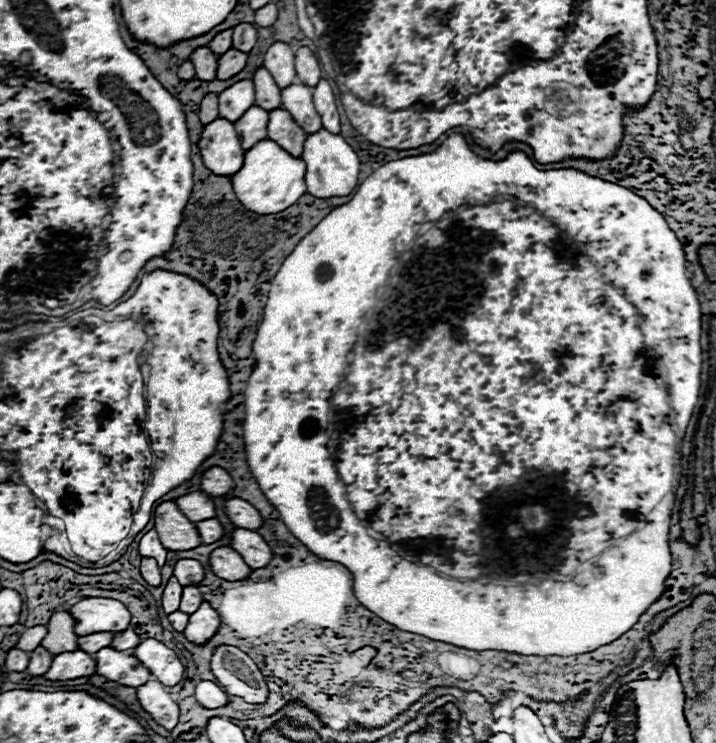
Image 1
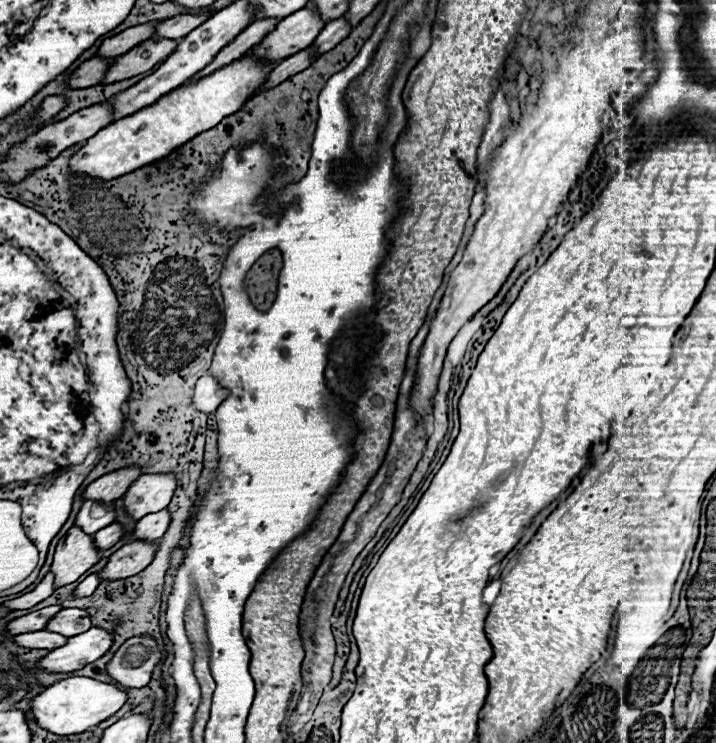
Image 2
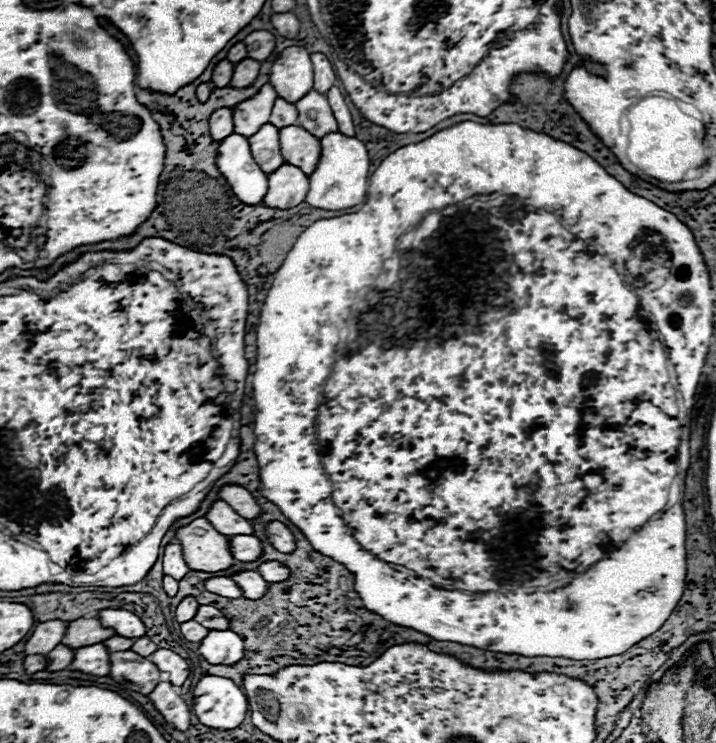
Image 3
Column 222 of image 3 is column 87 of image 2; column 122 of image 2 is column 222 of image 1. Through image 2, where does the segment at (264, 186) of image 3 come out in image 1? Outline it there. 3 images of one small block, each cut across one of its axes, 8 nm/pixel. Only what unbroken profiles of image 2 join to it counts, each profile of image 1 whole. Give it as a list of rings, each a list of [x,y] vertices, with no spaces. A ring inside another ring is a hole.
[[[216,118],[206,124],[200,136],[200,154],[208,170],[220,176],[232,176],[244,164],[244,150],[240,146],[236,128],[226,118]]]

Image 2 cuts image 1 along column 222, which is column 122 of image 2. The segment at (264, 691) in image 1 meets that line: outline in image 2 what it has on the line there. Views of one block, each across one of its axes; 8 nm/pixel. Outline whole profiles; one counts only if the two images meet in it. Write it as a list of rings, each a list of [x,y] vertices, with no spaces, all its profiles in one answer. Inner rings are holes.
[[[136,636],[126,640],[106,666],[108,676],[128,688],[144,688],[150,682],[154,666],[162,660],[162,648],[152,636]]]

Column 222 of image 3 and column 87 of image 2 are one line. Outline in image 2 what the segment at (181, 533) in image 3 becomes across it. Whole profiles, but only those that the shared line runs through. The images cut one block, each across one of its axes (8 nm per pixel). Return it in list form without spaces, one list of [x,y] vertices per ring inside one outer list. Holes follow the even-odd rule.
[[[72,526],[56,546],[54,562],[50,568],[56,576],[54,588],[72,584],[96,562],[98,562],[98,550],[94,548],[92,536],[84,534],[78,526]]]

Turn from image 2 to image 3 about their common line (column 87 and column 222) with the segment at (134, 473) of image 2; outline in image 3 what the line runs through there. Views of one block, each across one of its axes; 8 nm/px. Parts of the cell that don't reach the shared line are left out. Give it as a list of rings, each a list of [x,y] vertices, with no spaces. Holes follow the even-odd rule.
[[[222,486],[218,494],[226,504],[230,504],[246,520],[254,520],[262,512],[262,508],[254,500],[254,496],[248,490],[244,490],[242,486]]]

